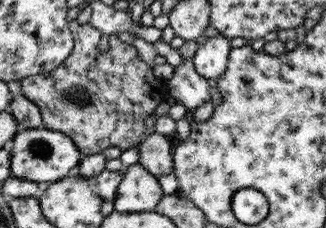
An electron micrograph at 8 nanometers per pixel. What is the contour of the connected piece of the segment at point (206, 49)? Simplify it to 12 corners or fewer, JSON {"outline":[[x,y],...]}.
{"outline":[[208,37],[192,58],[194,69],[218,80],[226,70],[231,39]]}

